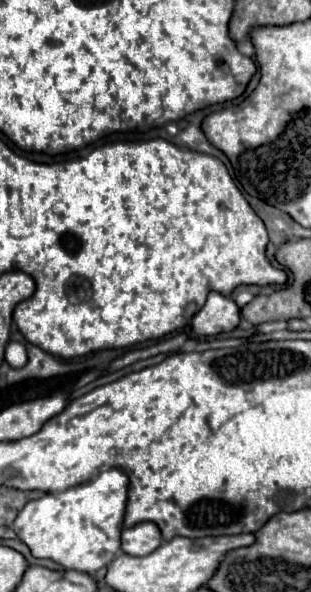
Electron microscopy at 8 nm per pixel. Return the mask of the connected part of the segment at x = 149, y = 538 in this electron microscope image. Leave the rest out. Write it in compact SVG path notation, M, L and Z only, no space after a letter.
M141 522L121 532L121 550L131 556L147 556L161 544L159 528L153 522Z

